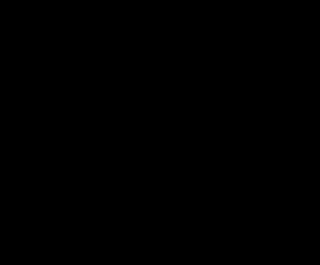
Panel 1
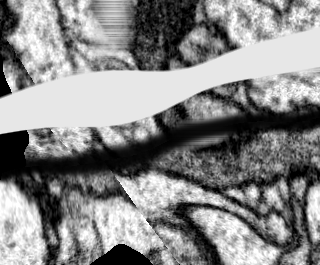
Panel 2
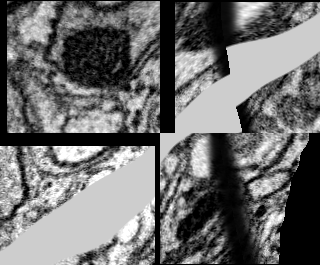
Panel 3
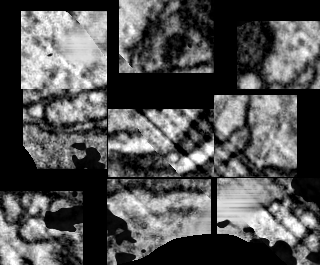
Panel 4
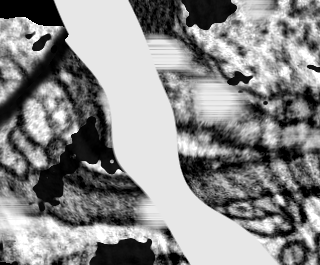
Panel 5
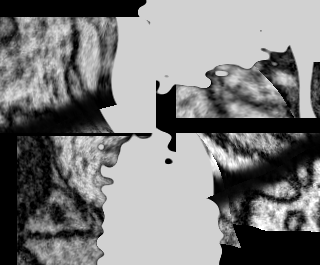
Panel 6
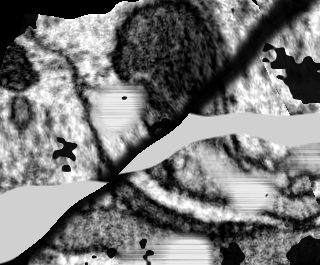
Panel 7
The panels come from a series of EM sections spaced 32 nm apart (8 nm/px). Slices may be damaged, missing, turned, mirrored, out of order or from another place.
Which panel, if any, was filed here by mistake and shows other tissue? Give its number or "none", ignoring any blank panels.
3

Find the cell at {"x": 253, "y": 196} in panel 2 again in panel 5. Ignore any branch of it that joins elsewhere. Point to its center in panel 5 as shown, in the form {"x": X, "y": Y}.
{"x": 240, "y": 209}

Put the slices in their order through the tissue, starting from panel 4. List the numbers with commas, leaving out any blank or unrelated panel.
4, 6, 5, 7, 2

